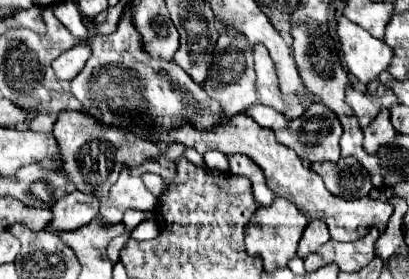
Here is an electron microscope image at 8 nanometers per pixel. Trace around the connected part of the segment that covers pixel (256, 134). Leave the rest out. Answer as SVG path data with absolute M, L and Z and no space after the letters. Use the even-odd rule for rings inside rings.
M239 113L237 117L229 119L227 123L215 125L213 129L197 129L193 127L189 121L181 121L181 125L177 129L171 131L159 131L153 137L155 143L171 143L171 141L179 141L187 147L195 147L199 153L205 153L209 149L219 149L225 155L229 153L243 153L247 157L253 157L253 161L257 161L257 165L261 165L261 169L265 171L267 177L267 185L269 189L277 195L277 197L285 197L287 201L295 203L297 209L301 209L301 213L305 213L309 219L321 219L329 225L331 237L337 241L357 241L361 239L369 227L377 227L379 231L383 231L387 227L389 217L393 215L391 211L391 203L387 201L377 201L371 197L363 197L363 199L341 199L331 195L321 177L303 165L303 161L295 155L295 151L291 151L289 147L281 145L275 139L273 129L261 127L259 123L253 121L253 117L249 117L247 113Z

